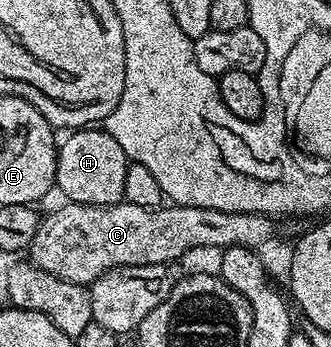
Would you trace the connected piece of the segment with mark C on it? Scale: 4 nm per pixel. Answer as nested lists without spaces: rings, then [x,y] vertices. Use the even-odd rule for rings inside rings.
[[[127,201],[112,203],[108,207],[95,207],[94,205],[86,205],[85,203],[70,203],[64,204],[63,208],[56,213],[48,213],[43,216],[38,225],[38,229],[34,233],[32,242],[28,244],[26,251],[31,262],[36,266],[41,267],[46,273],[54,273],[54,277],[62,277],[62,281],[70,281],[71,283],[82,283],[90,285],[98,277],[102,277],[102,273],[106,273],[115,267],[145,267],[146,265],[172,265],[175,259],[183,257],[187,251],[192,251],[195,247],[216,247],[215,249],[223,249],[226,247],[251,247],[260,249],[263,243],[268,243],[272,239],[272,234],[275,233],[276,227],[271,218],[267,215],[259,215],[258,213],[222,213],[216,209],[198,209],[197,207],[181,207],[179,205],[161,205],[158,207],[143,207],[142,205],[134,205]]]

